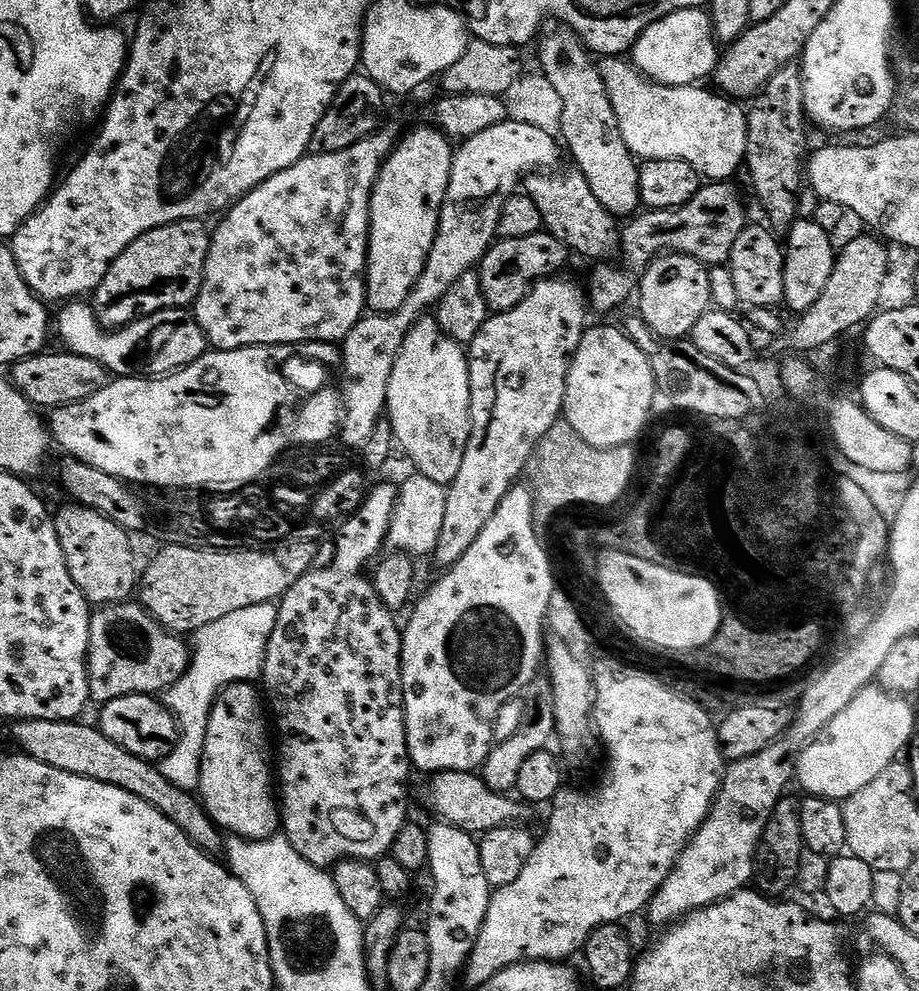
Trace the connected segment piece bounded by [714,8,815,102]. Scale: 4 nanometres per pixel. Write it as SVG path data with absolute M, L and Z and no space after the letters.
M781 8L770 19L749 27L731 43L714 72L714 80L717 80L717 87L723 95L737 102L757 99L783 67L803 55L808 39L815 31L813 28L788 28L792 26L792 20L800 20L796 16L792 18L792 14L794 12Z

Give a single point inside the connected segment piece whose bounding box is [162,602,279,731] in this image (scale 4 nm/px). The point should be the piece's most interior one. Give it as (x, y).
(232, 650)

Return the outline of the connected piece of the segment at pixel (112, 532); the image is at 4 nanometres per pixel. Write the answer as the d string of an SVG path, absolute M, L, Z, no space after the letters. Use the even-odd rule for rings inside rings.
M68 502L68 505L59 513L55 513L56 529L62 542L64 557L68 563L70 574L74 582L84 591L86 597L93 605L103 606L105 604L119 604L127 601L128 596L136 588L136 583L141 583L142 572L136 569L136 548L132 545L134 540L133 533L116 524L108 516L102 515L101 512L95 512L92 508L86 507L85 504Z

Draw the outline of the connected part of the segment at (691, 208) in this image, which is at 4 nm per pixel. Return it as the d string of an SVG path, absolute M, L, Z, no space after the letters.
M712 182L703 185L699 194L680 208L648 210L635 217L630 223L635 222L621 231L622 260L615 259L597 265L598 282L588 288L593 311L614 310L631 295L633 297L645 270L665 250L696 257L712 268L716 264L725 265L736 239L748 225L746 212L730 186L726 182Z

